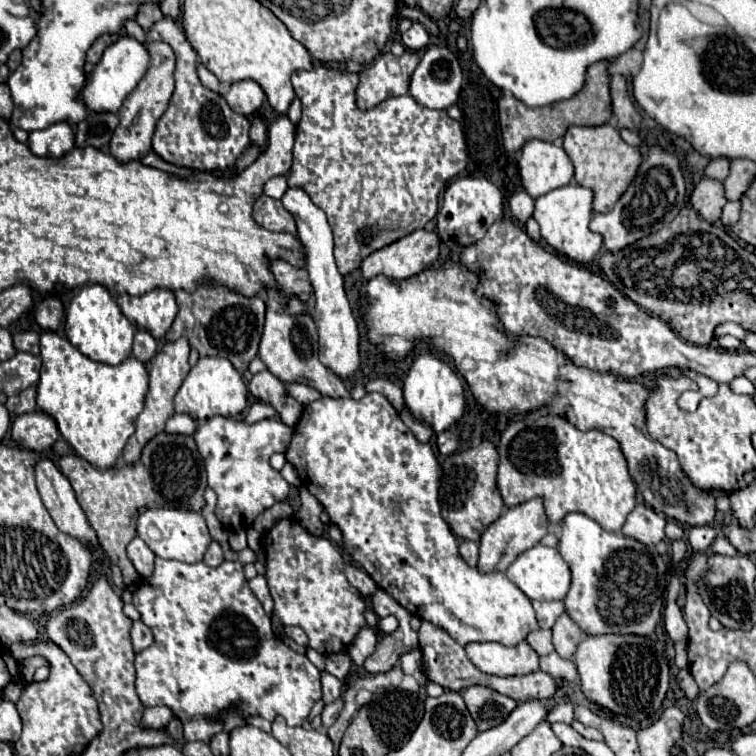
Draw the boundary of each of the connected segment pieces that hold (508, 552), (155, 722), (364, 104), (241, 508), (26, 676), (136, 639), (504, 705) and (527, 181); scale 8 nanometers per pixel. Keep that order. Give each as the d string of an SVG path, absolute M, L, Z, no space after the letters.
M541 497L525 501L525 503L517 505L517 507L507 507L503 511L503 515L497 521L493 521L481 535L477 569L481 573L505 571L517 559L517 555L521 555L523 551L537 545L547 533L549 533L549 519L545 515L545 507L543 507Z
M147 707L139 725L143 729L165 729L173 717L175 715L173 711L169 711L169 707Z
M407 49L397 59L399 71L395 75L391 75L387 71L387 65L391 59L393 59L391 53L383 53L381 57L377 57L377 61L373 61L369 67L365 67L361 71L361 83L357 87L359 109L371 109L377 103L385 101L387 97L407 93L409 79L411 79L411 75L419 63L419 55L415 51Z
M213 417L195 431L199 453L207 465L209 487L217 493L217 519L225 529L251 526L256 517L277 501L285 501L290 485L269 465L273 453L283 453L289 447L293 429L279 419L261 419L257 423L245 423L243 419Z
M35 655L35 657L29 657L29 659L25 659L25 661L21 661L21 673L23 673L23 681L25 683L29 683L29 681L33 681L33 673L35 673L35 669L37 667L49 667L49 661L45 659L45 657L41 657L41 655Z
M137 621L131 627L131 643L133 643L133 651L141 653L145 647L149 647L153 643L153 633L149 631L149 627L145 627L141 621Z
M467 687L461 691L461 695L479 731L487 731L503 723L509 717L509 713L517 707L517 703L511 697L501 695L489 687Z
M531 139L521 149L519 171L525 191L541 197L553 189L565 187L573 179L573 163L565 149L555 143Z

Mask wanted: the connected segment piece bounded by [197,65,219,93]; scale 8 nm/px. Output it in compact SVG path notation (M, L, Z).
M199 65L197 67L197 73L199 73L199 79L201 79L201 83L207 87L207 89L211 89L211 91L219 91L219 79L209 71L209 69L205 69L203 65Z

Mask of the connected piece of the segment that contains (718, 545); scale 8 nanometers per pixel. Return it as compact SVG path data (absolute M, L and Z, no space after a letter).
M719 535L713 543L711 543L711 547L709 547L713 553L717 553L717 555L727 555L727 557L733 557L733 555L737 555L737 549L727 541L727 537L723 537L723 535Z

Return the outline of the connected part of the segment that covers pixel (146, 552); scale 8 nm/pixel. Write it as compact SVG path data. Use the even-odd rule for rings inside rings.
M135 537L129 545L127 545L127 557L131 559L131 563L135 565L137 573L141 577L149 577L153 573L153 561L155 561L155 553L145 545L145 541L141 537Z

